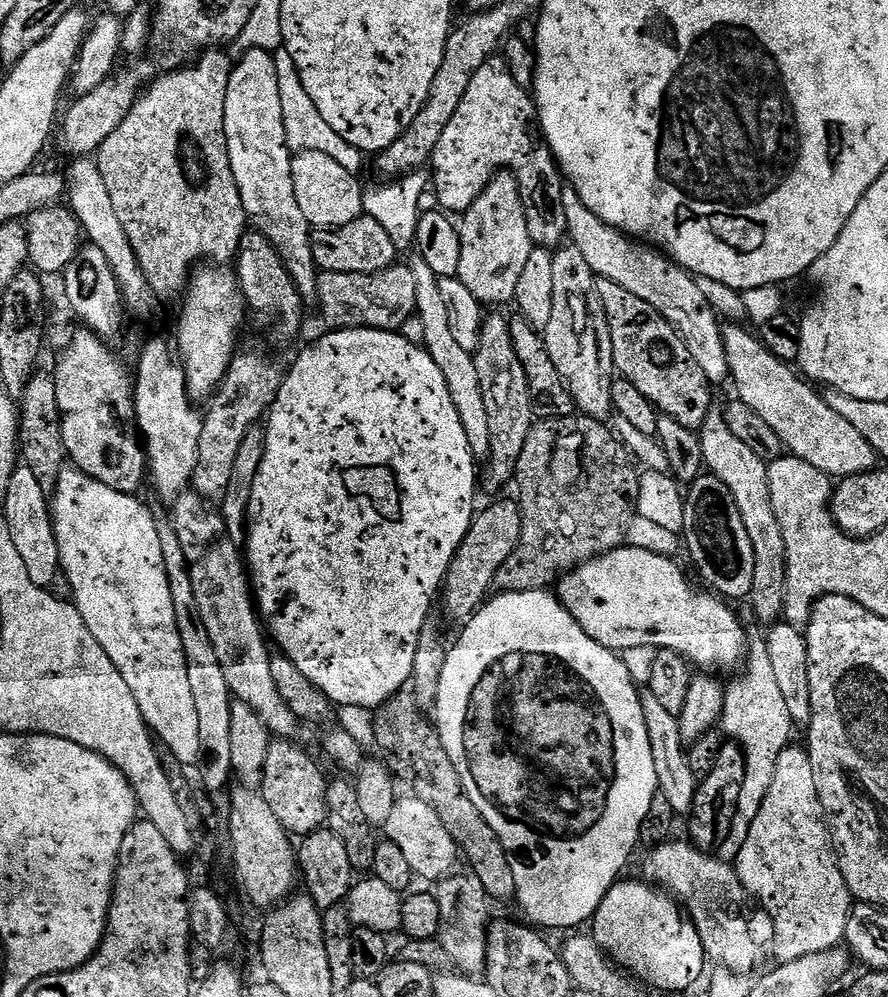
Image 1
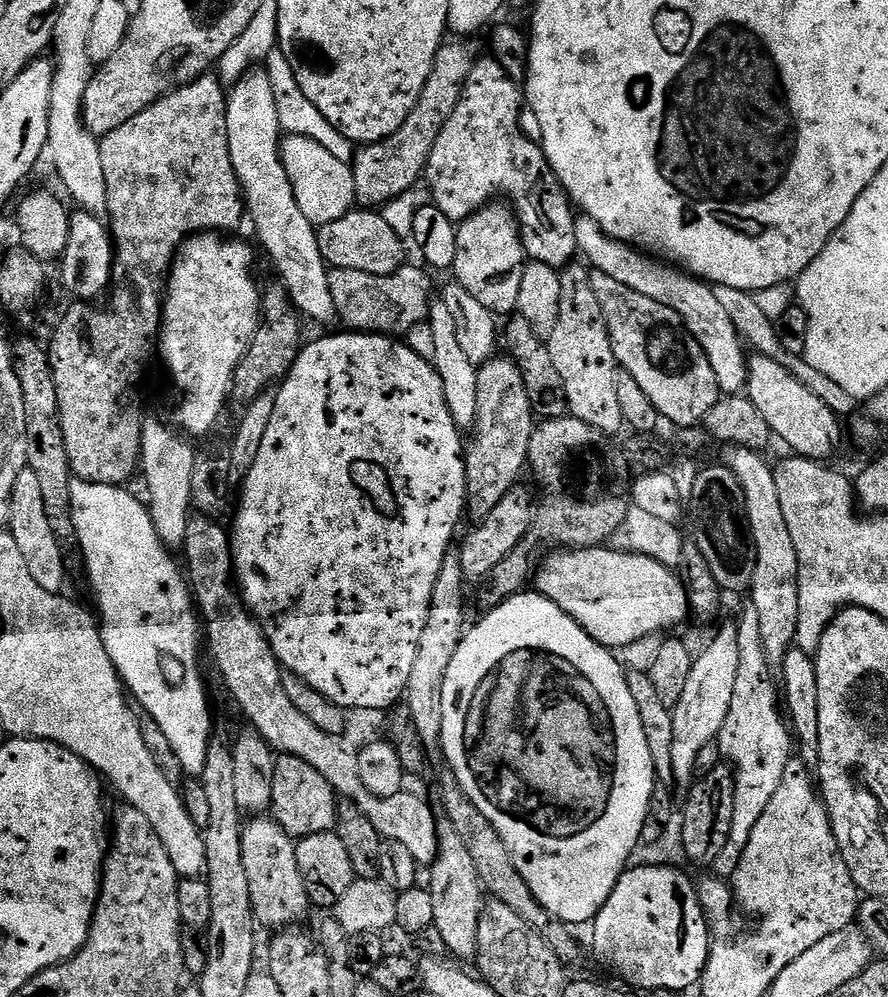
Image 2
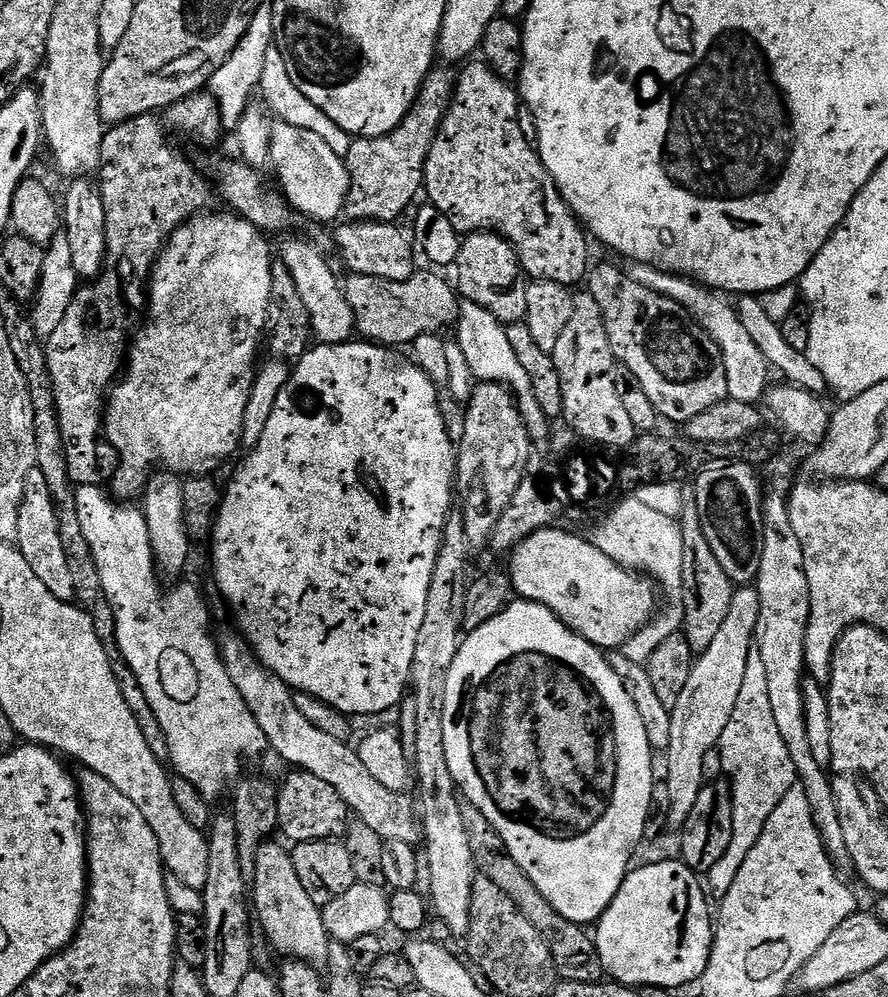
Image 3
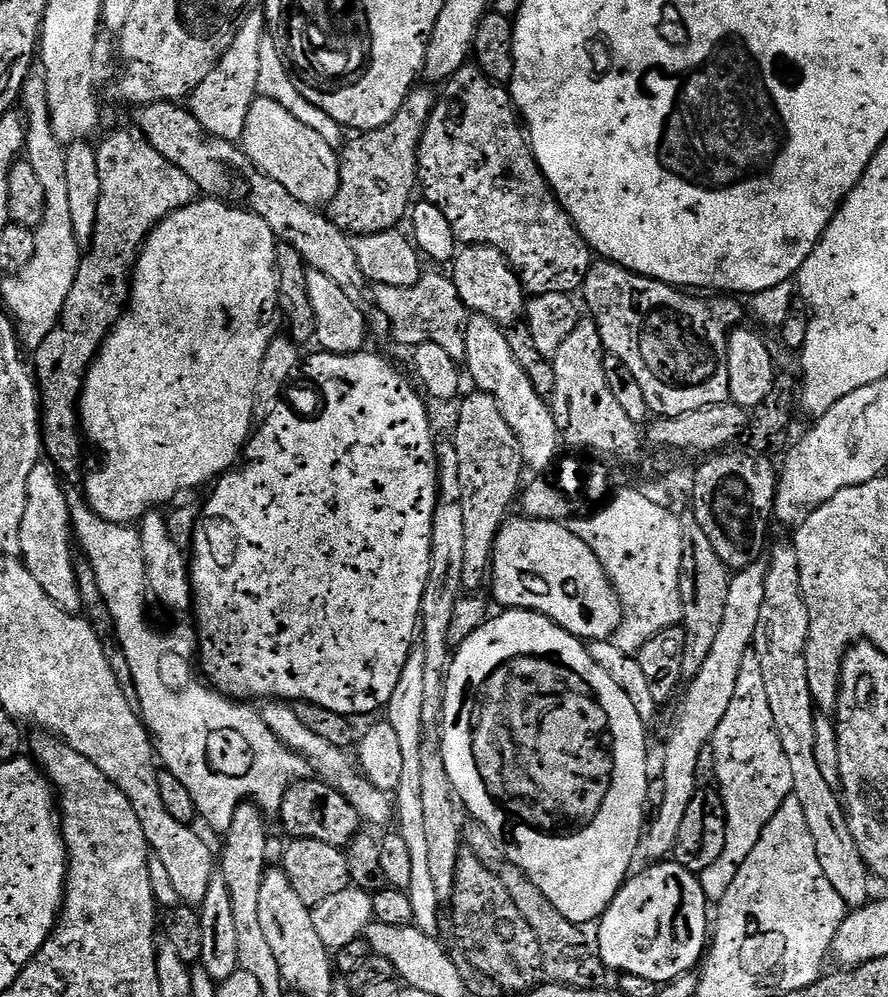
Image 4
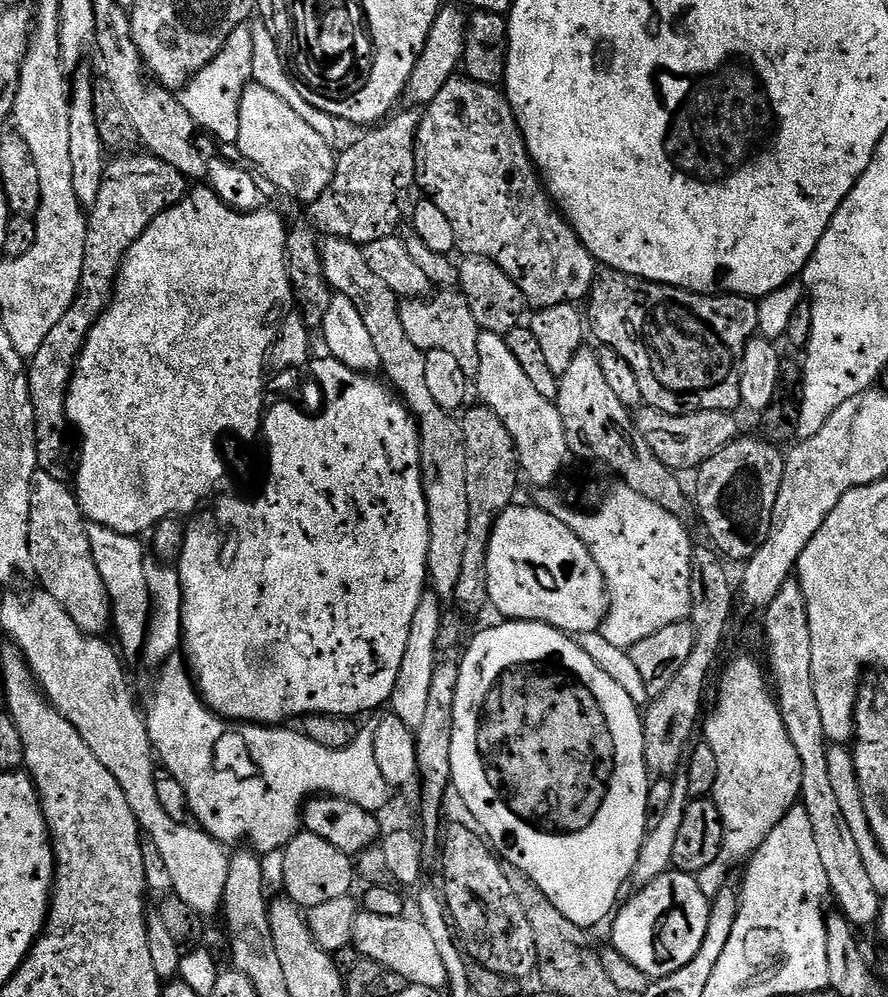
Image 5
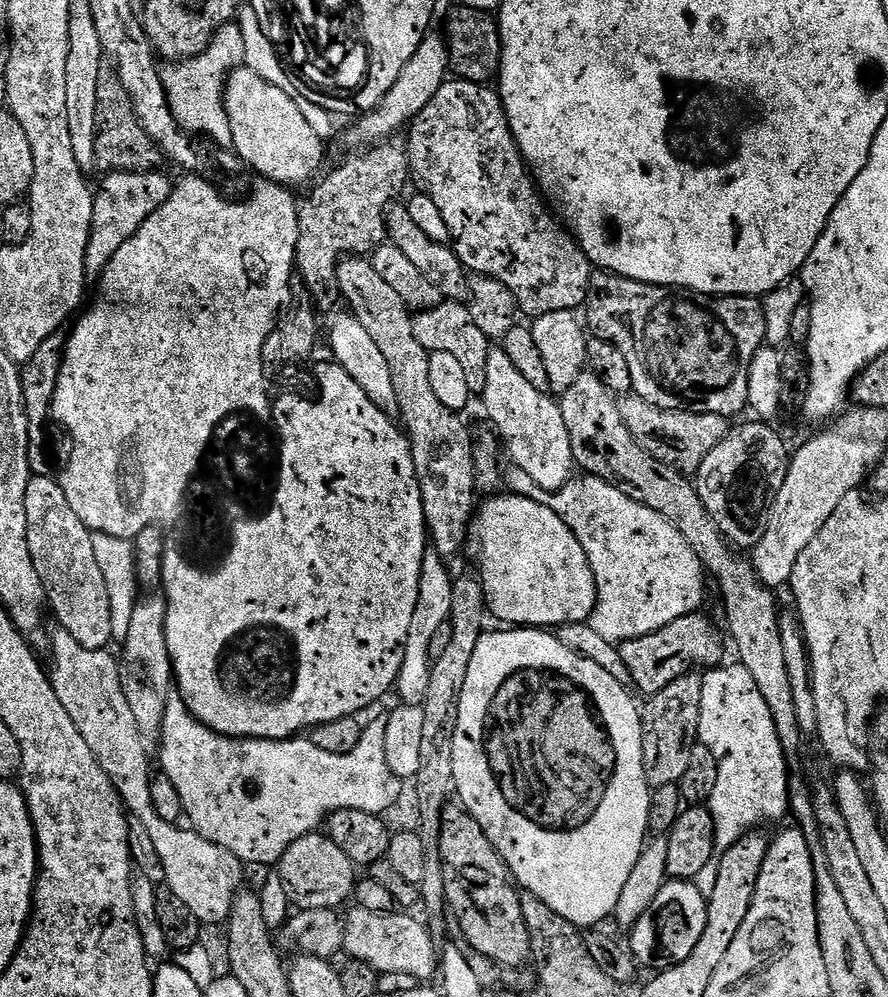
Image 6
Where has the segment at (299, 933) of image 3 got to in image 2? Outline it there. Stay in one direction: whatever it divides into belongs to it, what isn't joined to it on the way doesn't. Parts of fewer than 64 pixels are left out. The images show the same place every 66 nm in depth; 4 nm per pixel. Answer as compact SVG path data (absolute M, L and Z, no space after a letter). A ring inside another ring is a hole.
M257 815L245 823L242 834L242 866L246 866L250 902L257 925L264 927L265 924L271 930L287 930L299 925L299 920L307 918L310 901L306 894L306 882L302 882L302 873L298 870L296 840L267 815Z

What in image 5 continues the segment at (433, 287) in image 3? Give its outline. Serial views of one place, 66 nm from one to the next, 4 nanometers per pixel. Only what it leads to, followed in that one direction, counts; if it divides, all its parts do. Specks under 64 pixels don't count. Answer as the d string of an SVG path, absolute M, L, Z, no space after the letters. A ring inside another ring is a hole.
M440 290L427 298L408 298L400 305L402 327L410 342L424 353L430 350L446 350L462 366L468 377L478 374L478 338L482 329L474 318L468 299L459 290ZM437 295L437 296L436 296Z

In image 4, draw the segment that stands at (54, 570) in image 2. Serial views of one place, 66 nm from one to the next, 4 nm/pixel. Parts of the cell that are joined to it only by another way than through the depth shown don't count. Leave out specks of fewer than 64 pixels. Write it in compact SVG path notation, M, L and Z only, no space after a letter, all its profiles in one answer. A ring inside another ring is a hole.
M41 462L30 470L26 514L22 520L20 535L20 553L30 574L38 578L38 586L58 602L68 612L79 613L84 607L80 597L80 586L76 581L78 561L72 557L74 548L74 527L70 499L64 493L65 485L55 468L47 462Z

